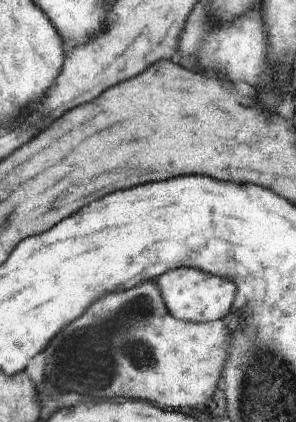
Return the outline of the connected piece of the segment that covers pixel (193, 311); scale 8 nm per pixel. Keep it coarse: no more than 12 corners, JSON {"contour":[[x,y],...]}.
{"contour":[[190,267],[158,284],[171,315],[195,323],[223,319],[233,280]]}

